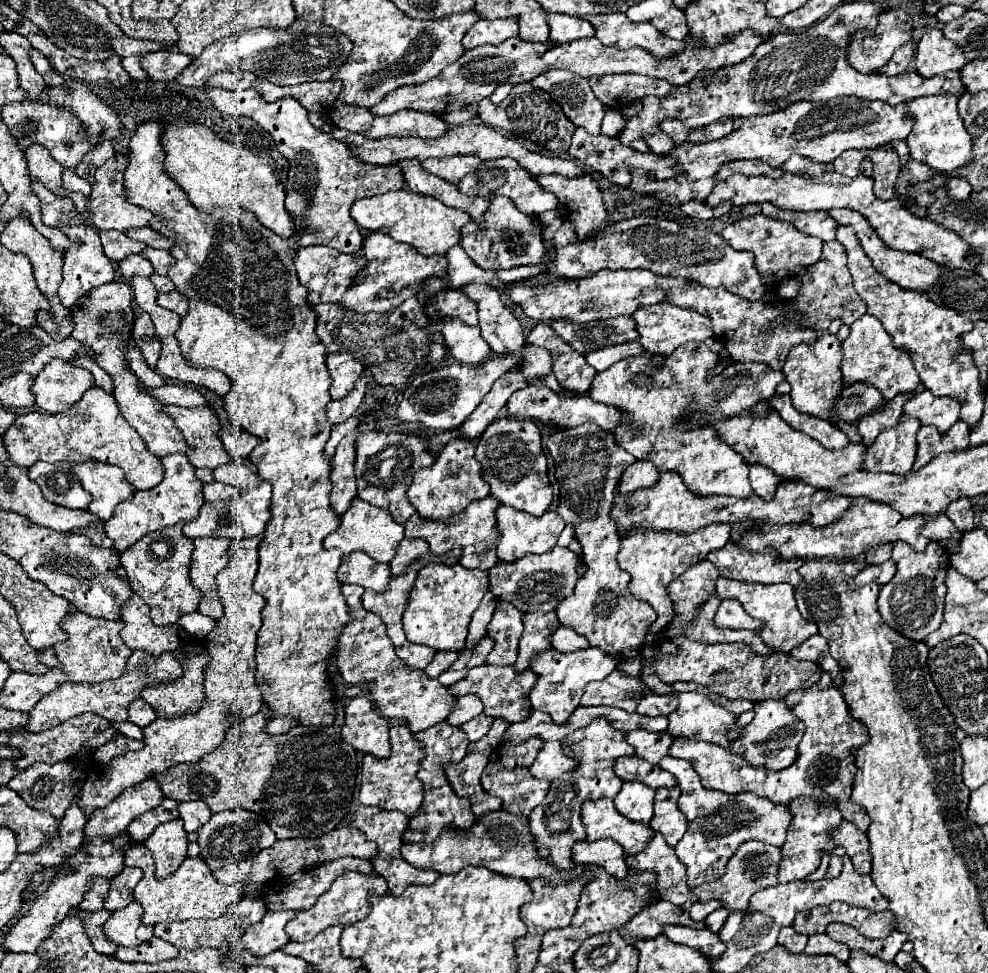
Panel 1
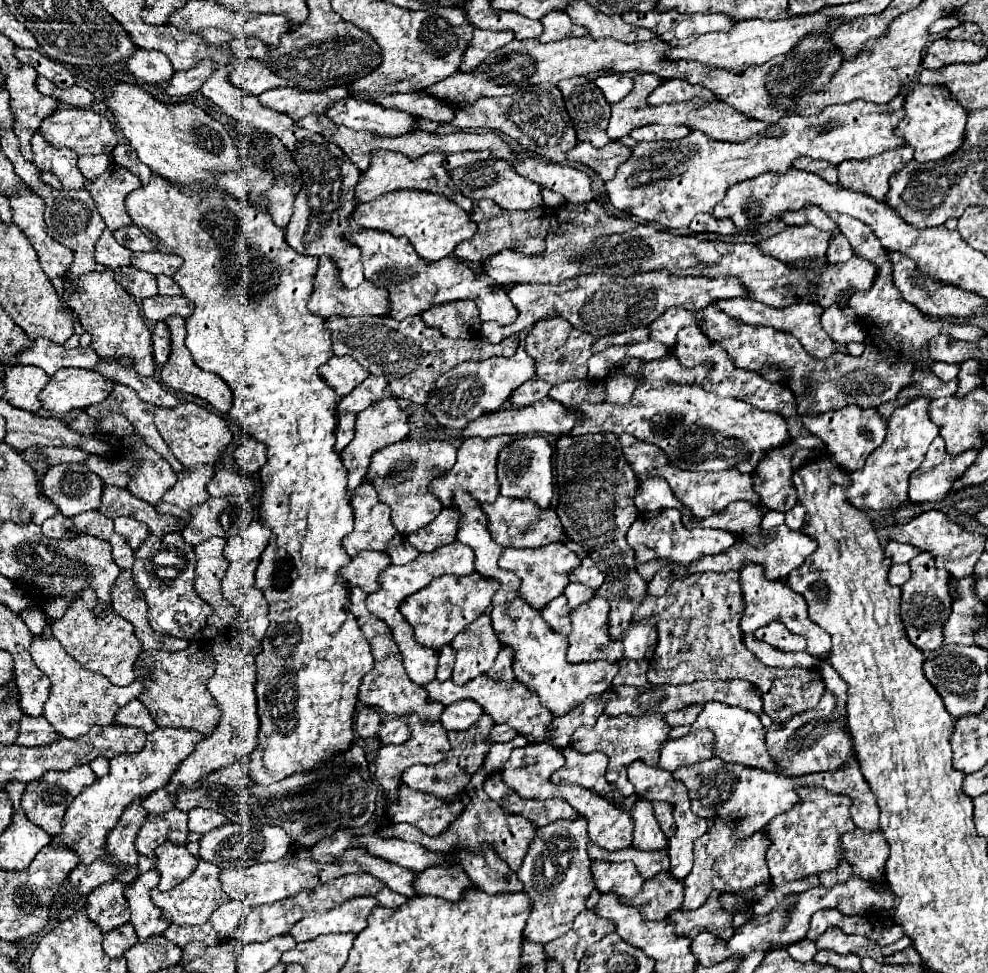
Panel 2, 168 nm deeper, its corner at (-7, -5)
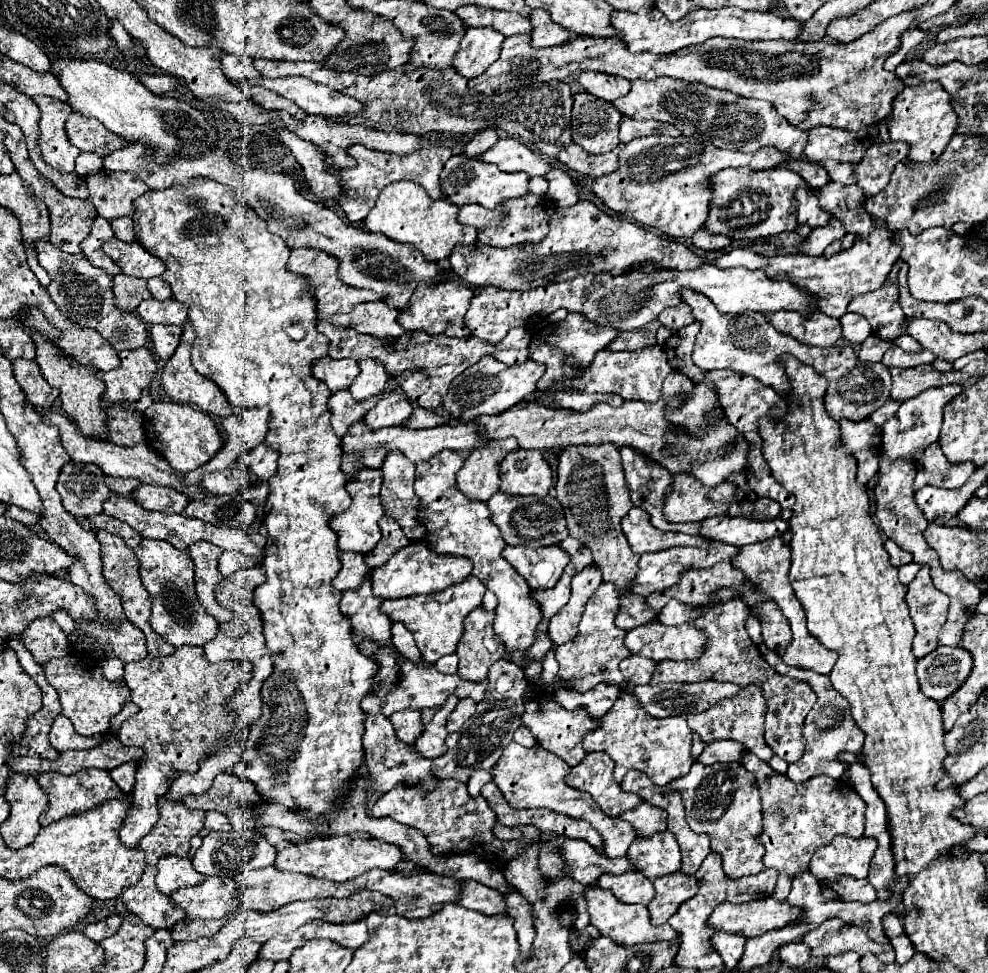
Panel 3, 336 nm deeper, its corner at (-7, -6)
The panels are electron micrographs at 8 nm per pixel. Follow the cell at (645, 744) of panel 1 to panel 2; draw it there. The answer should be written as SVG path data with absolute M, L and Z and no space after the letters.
M697 731L697 735L667 741L661 745L659 767L665 771L675 771L681 765L711 759L713 753L709 751L709 743L713 743L713 735L709 735L709 731Z

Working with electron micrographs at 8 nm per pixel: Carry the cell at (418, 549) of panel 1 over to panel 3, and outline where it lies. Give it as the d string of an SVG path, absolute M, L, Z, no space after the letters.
M383 516L379 520L379 526L381 526L381 532L383 532L383 538L379 540L377 548L373 548L373 552L365 554L365 564L373 570L381 564L385 564L397 550L401 550L403 546L409 544L407 536L403 534L401 526L397 524L395 518L391 516Z

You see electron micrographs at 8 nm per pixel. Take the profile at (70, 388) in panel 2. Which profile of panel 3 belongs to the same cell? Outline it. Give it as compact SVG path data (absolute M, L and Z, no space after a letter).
M145 346L137 350L123 350L119 352L119 359L119 368L97 374L105 382L105 392L101 398L105 402L137 402L141 392L149 388L157 362Z

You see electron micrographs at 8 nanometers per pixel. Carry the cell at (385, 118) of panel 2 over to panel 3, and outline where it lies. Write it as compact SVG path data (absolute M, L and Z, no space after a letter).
M285 76L285 78L255 78L245 82L233 82L241 90L249 90L251 86L263 86L291 102L295 102L303 112L307 114L319 114L319 116L347 116L363 112L363 106L357 104L357 100L345 96L339 90L333 90L329 86L317 84L313 80L307 80L303 76Z

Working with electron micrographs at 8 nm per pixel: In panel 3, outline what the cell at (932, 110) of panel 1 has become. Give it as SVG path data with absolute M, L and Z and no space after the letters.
M923 82L919 86L905 86L893 100L889 116L889 138L909 144L909 160L929 162L937 160L957 128L957 114L949 104L949 94L937 82Z

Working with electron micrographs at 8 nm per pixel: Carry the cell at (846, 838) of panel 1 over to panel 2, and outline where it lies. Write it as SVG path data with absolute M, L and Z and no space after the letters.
M851 831L843 839L845 861L853 865L853 875L865 881L879 881L885 875L889 845L879 831Z

